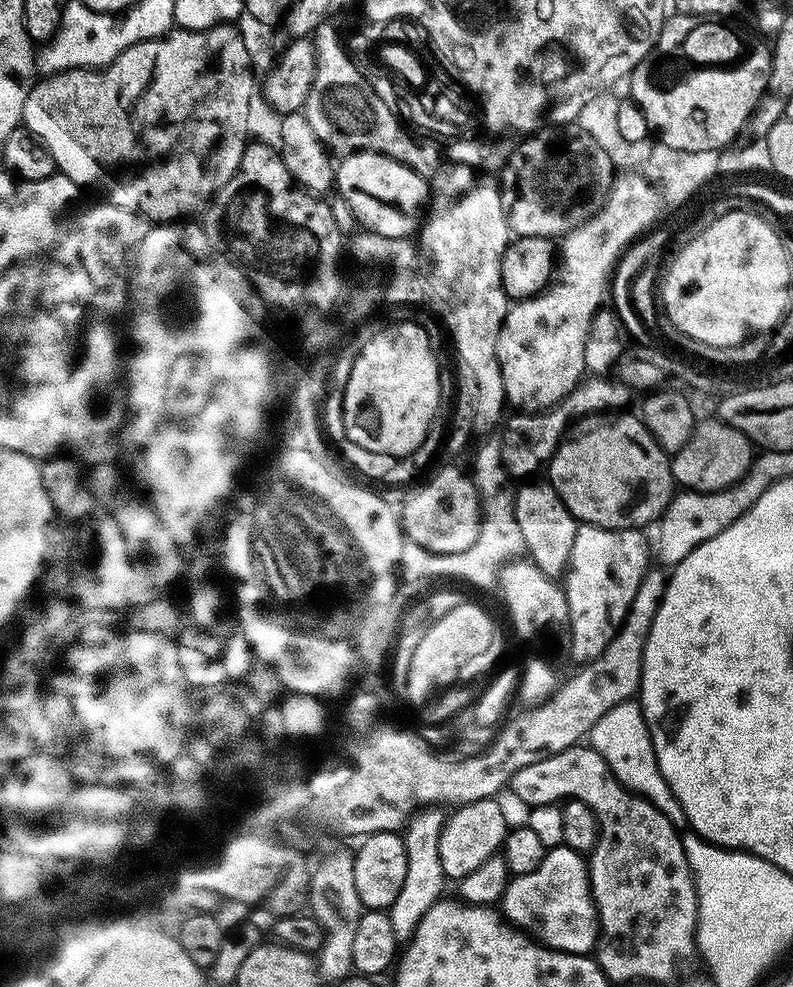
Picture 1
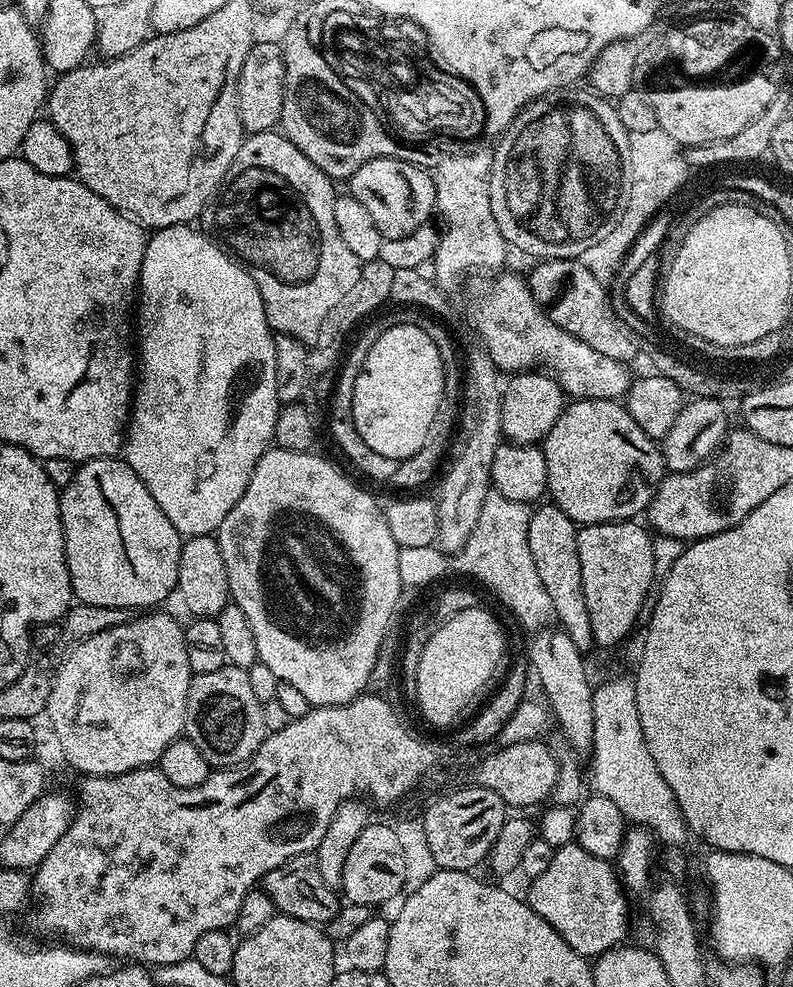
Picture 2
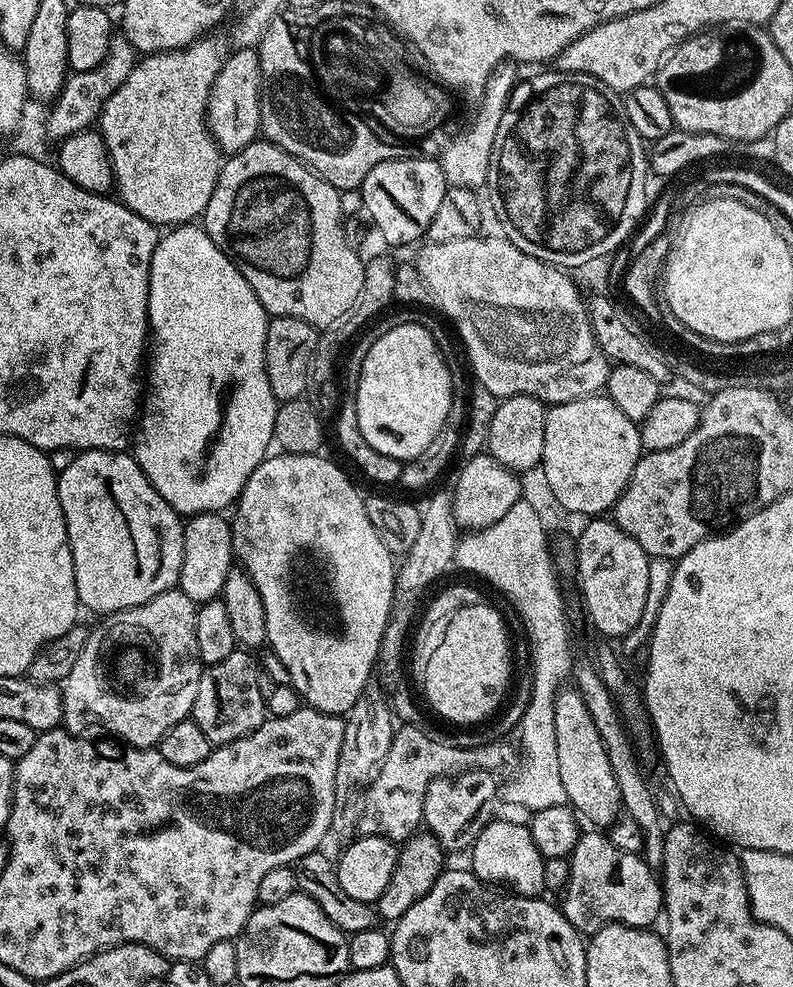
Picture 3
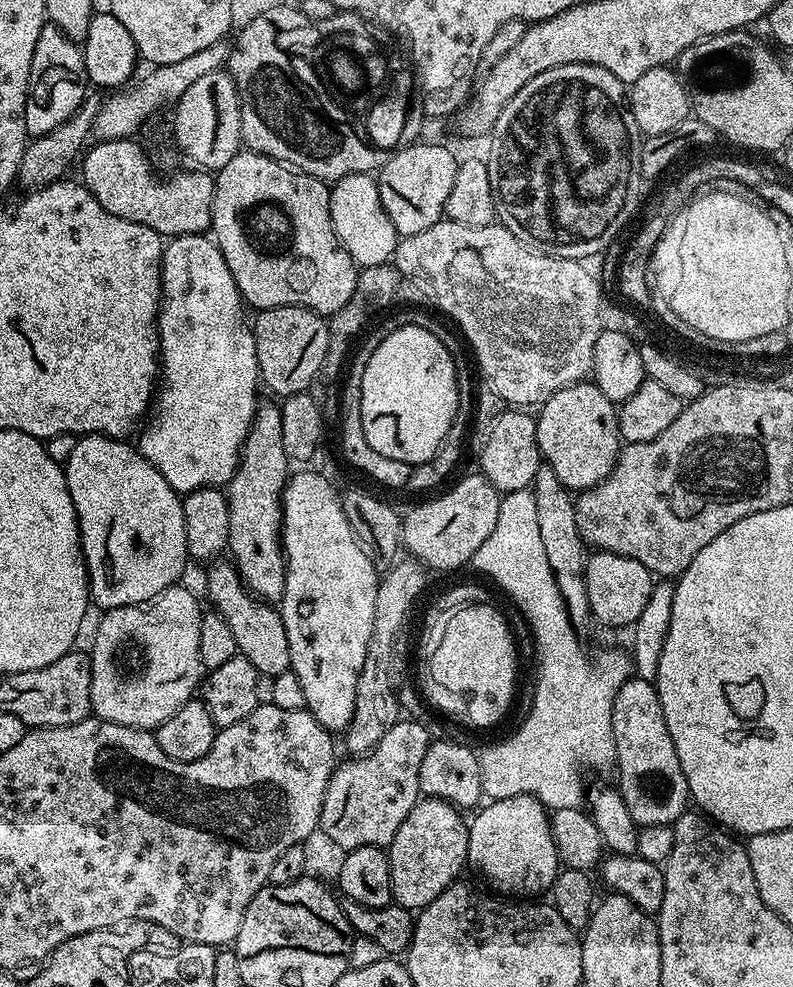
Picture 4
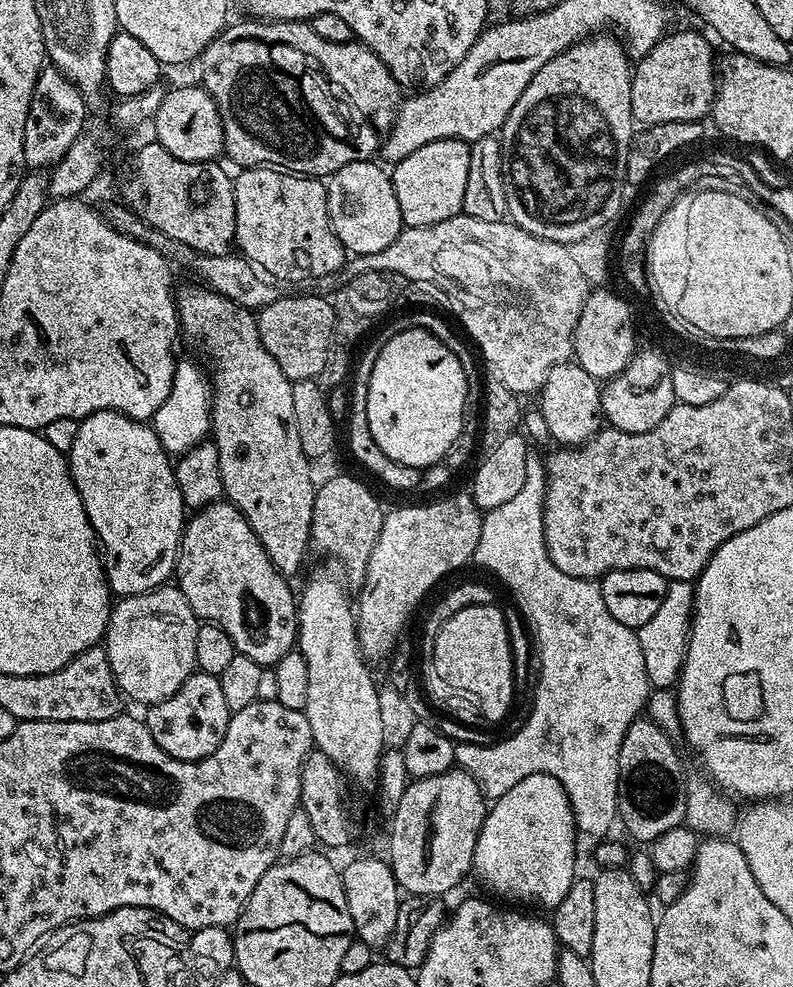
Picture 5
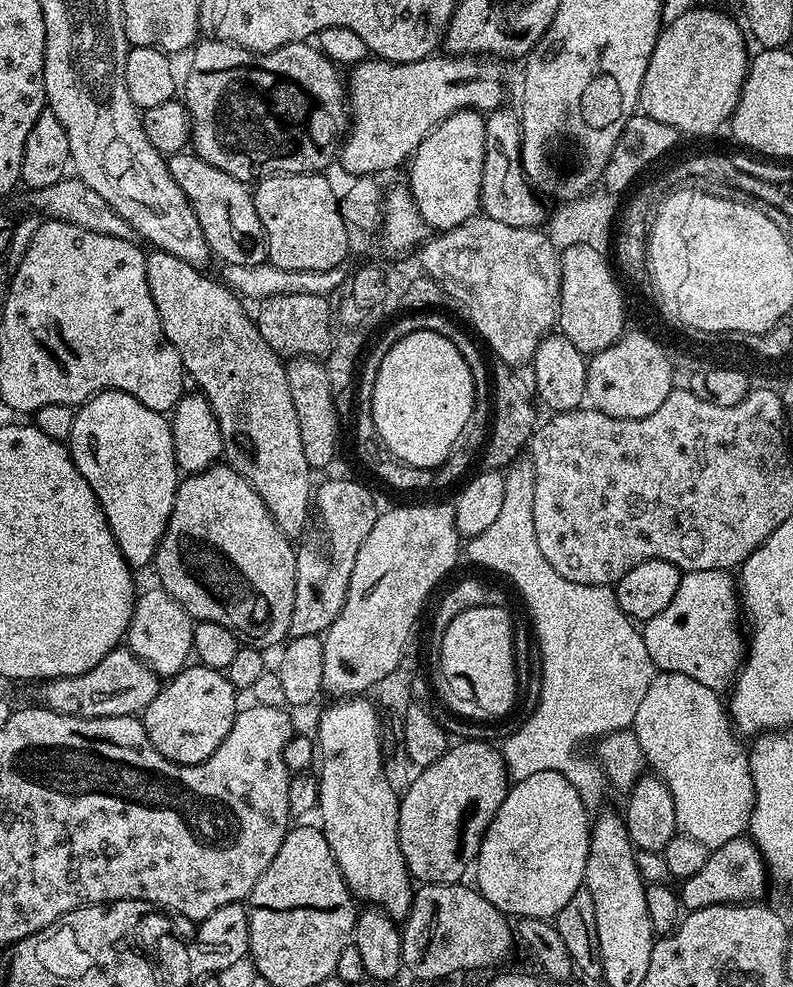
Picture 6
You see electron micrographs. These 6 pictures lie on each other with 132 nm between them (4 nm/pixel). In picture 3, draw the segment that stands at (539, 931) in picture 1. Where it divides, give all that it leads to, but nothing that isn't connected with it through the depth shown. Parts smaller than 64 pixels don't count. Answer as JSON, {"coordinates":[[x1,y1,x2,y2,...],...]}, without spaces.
{"coordinates":[[600,830,581,831,568,861,568,881,558,907,564,917,581,934,591,934,608,924,625,924,631,928,651,929,655,920,659,921,664,907,664,890,657,873,647,864,643,855,634,852,620,852,618,846]]}

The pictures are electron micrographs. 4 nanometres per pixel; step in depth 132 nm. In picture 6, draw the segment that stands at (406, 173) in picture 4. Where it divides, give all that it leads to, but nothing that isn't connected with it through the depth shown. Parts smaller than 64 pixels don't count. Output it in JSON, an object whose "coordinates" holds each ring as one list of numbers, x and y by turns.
{"coordinates":[[463,108,461,112,450,114,418,146,418,150,410,157,412,169,408,172,406,184,422,214,425,225,429,229,457,228,462,222,472,219,481,211,482,162,485,154,486,126,484,125,484,116,474,111,473,108]]}

